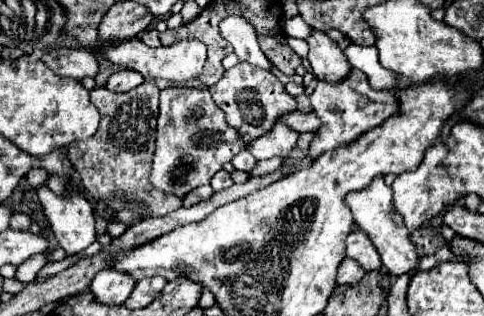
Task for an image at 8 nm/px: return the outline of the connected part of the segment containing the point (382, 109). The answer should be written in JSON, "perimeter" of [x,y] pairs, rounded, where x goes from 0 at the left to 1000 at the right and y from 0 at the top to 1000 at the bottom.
{"perimeter":[[[725,215],[717,247],[696,259],[696,266],[659,259],[638,310],[643,310],[647,354],[655,361],[655,373],[667,392],[663,418],[651,424],[643,462],[630,487],[630,506],[638,506],[638,513],[651,506],[655,494],[663,494],[667,481],[705,462],[709,449],[738,443],[754,411],[767,411],[771,399],[783,399],[787,386],[795,386],[824,335],[820,304],[808,285],[767,278],[758,241],[738,215]]]}

